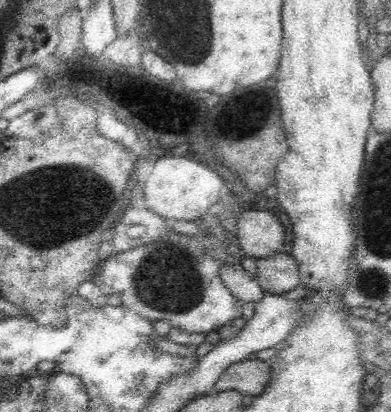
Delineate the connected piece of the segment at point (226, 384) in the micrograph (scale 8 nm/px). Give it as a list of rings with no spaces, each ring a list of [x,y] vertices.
[[[244,359],[228,366],[214,386],[214,393],[237,391],[240,395],[259,396],[270,382],[271,363]]]

